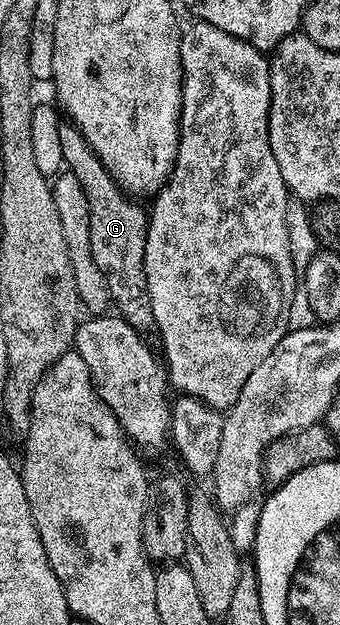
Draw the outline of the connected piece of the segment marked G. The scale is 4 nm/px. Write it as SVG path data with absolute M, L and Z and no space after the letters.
M71 121L61 122L58 138L62 144L64 167L72 170L74 178L80 182L84 190L84 199L88 202L88 251L92 254L92 263L104 274L104 283L108 286L108 295L116 302L115 309L121 319L128 322L134 330L144 337L156 331L154 309L150 305L150 289L146 285L146 269L144 268L144 238L148 232L148 215L139 207L137 200L112 180L112 175L102 165L102 161L90 149L90 145L82 137L82 133Z

